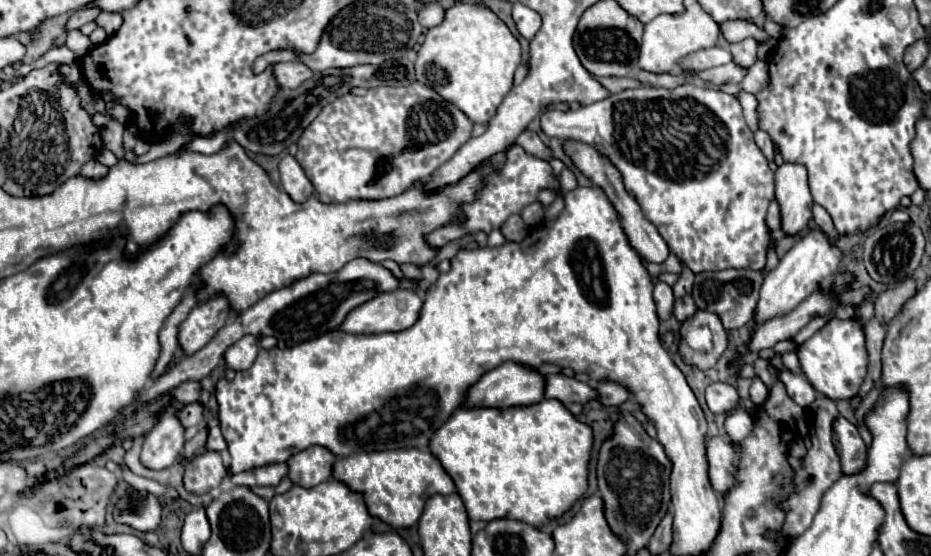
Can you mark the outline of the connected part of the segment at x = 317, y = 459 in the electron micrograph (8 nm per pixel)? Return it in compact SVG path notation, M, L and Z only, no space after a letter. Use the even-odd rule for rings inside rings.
M309 446L307 450L287 460L289 478L293 480L293 484L299 484L303 488L313 488L331 478L333 462L335 454L331 450L325 450L323 446Z

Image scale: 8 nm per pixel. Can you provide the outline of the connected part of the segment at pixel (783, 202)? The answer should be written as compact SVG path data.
M783 162L775 170L775 200L781 208L785 234L801 232L811 220L811 192L807 184L807 170L803 164Z

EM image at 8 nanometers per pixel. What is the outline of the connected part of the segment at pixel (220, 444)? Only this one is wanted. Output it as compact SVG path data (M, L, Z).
M211 420L209 422L209 442L207 442L207 448L209 450L217 450L221 454L227 452L227 442L219 430L219 422L217 420Z

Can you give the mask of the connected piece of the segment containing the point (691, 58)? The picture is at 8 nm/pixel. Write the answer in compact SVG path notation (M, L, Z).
M713 46L707 50L699 50L695 54L689 54L687 58L681 60L681 68L691 68L691 70L707 70L713 66L721 66L731 62L733 56L729 50L721 48L721 46Z

